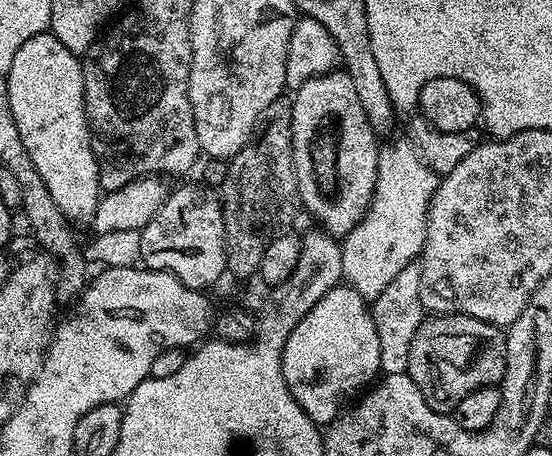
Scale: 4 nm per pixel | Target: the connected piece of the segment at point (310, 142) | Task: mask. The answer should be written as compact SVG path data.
M328 69L327 73L310 78L294 91L295 98L291 102L291 139L302 209L308 210L328 234L345 236L371 207L371 197L377 184L381 145L375 139L378 138L376 130L365 116L365 108L361 108L361 100L357 100L357 88L353 88L353 80L346 69L338 69Z

